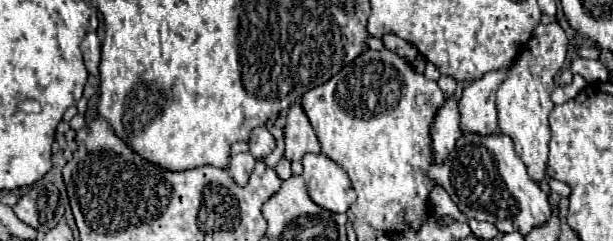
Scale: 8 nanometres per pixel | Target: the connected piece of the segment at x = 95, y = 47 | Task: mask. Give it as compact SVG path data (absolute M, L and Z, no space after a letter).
M87 33L81 41L81 51L85 59L85 67L91 75L99 75L99 59L101 59L101 41L97 33Z

